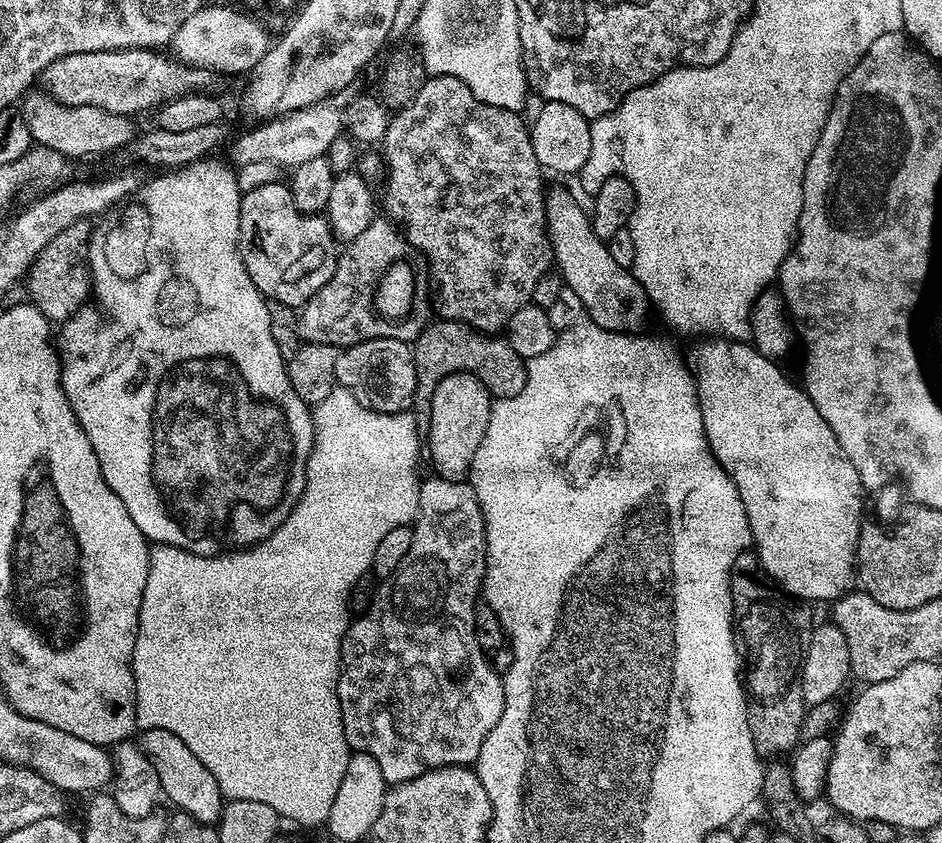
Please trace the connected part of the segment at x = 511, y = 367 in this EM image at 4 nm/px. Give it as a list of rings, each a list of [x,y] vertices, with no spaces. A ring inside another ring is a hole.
[[[436,318],[436,321],[425,323],[419,336],[411,341],[414,370],[416,371],[416,393],[412,399],[412,408],[416,425],[424,430],[428,427],[428,411],[430,398],[434,394],[434,386],[444,376],[452,372],[469,372],[493,397],[513,396],[526,386],[528,369],[526,361],[508,344],[507,339],[496,334],[485,334],[456,320]],[[500,339],[500,340],[499,340]]]

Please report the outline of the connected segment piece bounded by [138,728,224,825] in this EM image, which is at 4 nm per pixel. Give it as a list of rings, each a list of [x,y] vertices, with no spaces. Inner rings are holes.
[[[148,728],[143,729],[140,735],[139,748],[156,768],[163,797],[168,798],[175,809],[190,814],[196,821],[211,825],[217,823],[224,805],[224,795],[214,774],[194,757],[187,749],[186,742],[170,730]]]

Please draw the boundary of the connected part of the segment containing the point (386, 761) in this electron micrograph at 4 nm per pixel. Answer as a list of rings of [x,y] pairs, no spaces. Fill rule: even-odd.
[[[433,475],[431,479],[425,479],[420,485],[418,510],[416,519],[411,525],[412,541],[410,550],[406,550],[406,558],[398,562],[398,570],[394,570],[377,583],[372,601],[357,615],[360,616],[357,620],[355,617],[349,623],[340,647],[340,677],[336,693],[342,710],[342,726],[346,734],[346,742],[353,753],[361,752],[374,758],[374,762],[378,762],[378,770],[382,770],[384,779],[389,785],[413,780],[435,768],[475,765],[478,754],[482,750],[482,742],[486,742],[486,734],[494,730],[498,718],[502,718],[504,709],[504,682],[501,673],[499,671],[496,673],[492,669],[492,664],[488,661],[491,659],[478,646],[478,638],[474,634],[476,606],[484,582],[486,563],[484,551],[488,549],[488,543],[484,538],[484,515],[478,506],[476,495],[467,483],[459,480],[444,480],[438,475]]]

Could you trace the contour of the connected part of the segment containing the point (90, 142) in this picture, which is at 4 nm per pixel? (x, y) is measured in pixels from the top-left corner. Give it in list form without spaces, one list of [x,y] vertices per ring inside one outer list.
[[[43,90],[29,91],[18,111],[23,114],[26,126],[30,126],[30,134],[37,145],[61,152],[67,158],[110,152],[123,144],[131,145],[138,136],[136,120],[131,115],[111,113],[98,106],[66,106]]]

